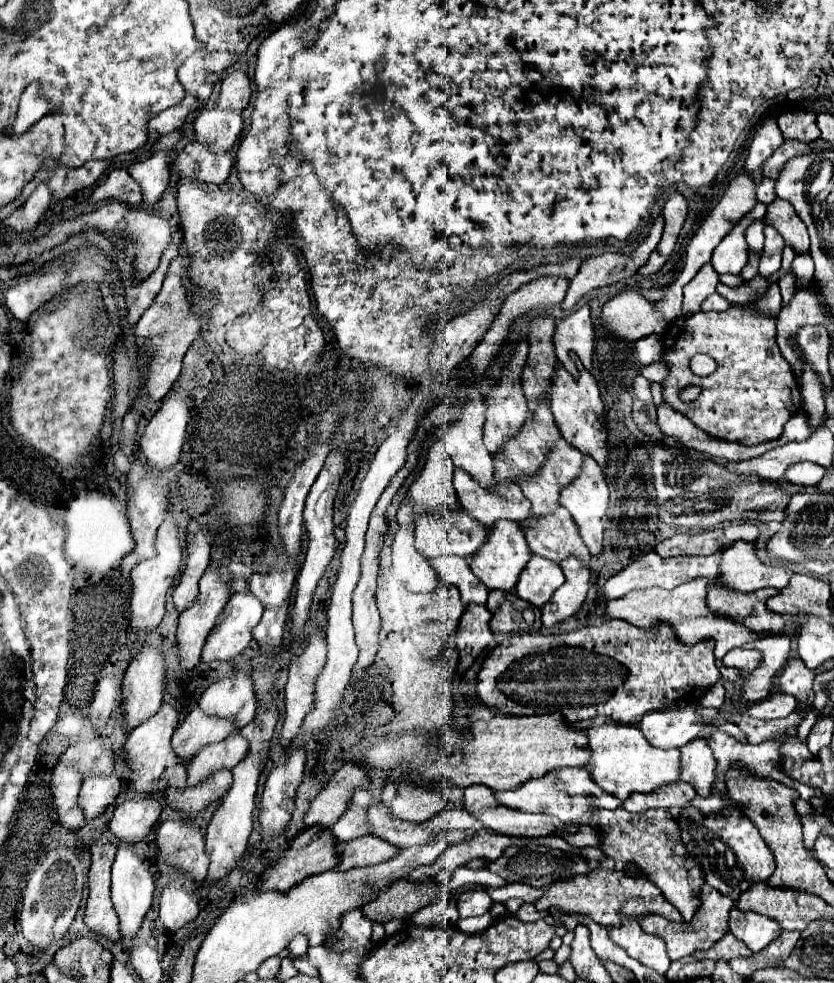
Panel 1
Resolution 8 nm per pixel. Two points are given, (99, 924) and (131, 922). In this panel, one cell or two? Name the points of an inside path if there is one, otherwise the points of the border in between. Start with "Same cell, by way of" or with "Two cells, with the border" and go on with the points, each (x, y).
Two cells, with the border (117, 913), (120, 934), (122, 937)

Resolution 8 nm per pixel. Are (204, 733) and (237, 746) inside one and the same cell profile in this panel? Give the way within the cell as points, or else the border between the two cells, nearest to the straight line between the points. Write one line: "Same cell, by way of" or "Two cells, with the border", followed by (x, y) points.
Two cells, with the border (197, 752), (200, 751), (200, 748), (205, 748), (208, 744), (218, 743), (220, 740), (226, 739), (229, 735), (235, 733)

